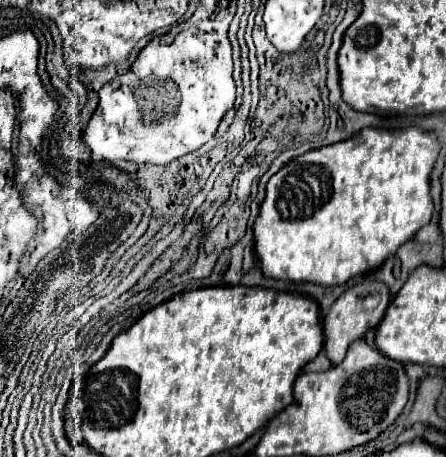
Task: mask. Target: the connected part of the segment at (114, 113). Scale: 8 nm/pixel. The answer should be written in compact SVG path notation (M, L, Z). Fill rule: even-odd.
M180 25L174 27L170 33L164 35L156 35L136 57L132 69L124 75L118 75L116 79L112 79L112 83L106 83L100 91L98 91L98 107L94 111L94 115L90 117L86 129L82 131L82 143L84 147L90 151L92 161L94 163L106 163L110 167L124 167L126 163L132 165L166 165L190 151L196 151L198 147L202 147L204 143L208 143L212 139L212 135L216 133L220 119L224 117L224 113L234 105L234 97L236 97L236 87L234 87L234 79L232 79L232 51L230 51L230 41L228 41L228 29L226 25L222 27L222 31L218 33L202 33L202 35L194 35L194 39L202 39L206 43L180 43Z

